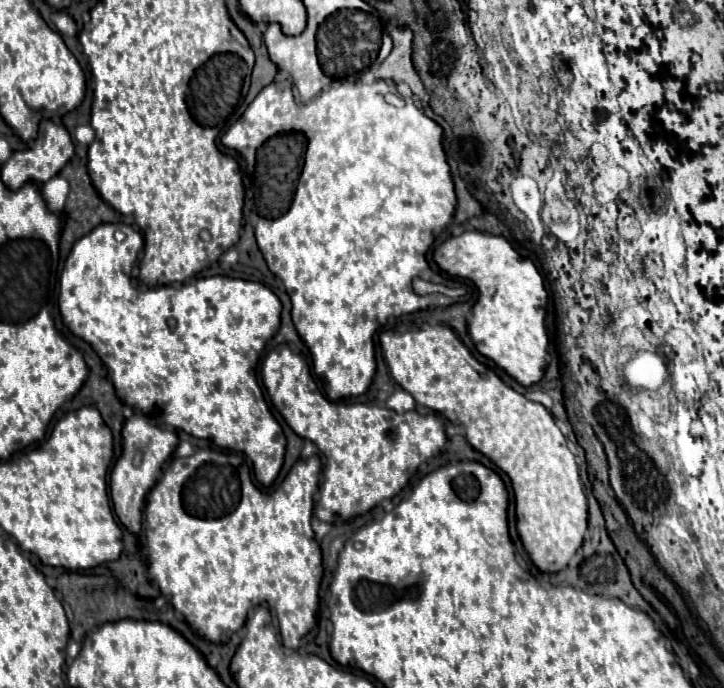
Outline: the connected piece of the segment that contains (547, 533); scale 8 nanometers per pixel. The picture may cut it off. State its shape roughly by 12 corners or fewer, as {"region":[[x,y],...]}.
{"region":[[447,326],[387,330],[393,380],[511,478],[541,572],[583,544],[575,456],[545,406]]}

